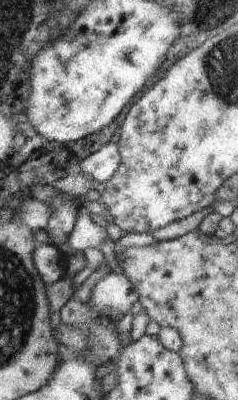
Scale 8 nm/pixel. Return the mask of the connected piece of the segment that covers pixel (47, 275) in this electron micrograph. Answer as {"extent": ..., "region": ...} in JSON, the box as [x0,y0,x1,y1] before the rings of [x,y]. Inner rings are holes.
{"extent":[33,244,68,286],"region":[[[53,244],[37,246],[33,252],[34,266],[47,286],[59,281],[67,274],[68,259]]]}

